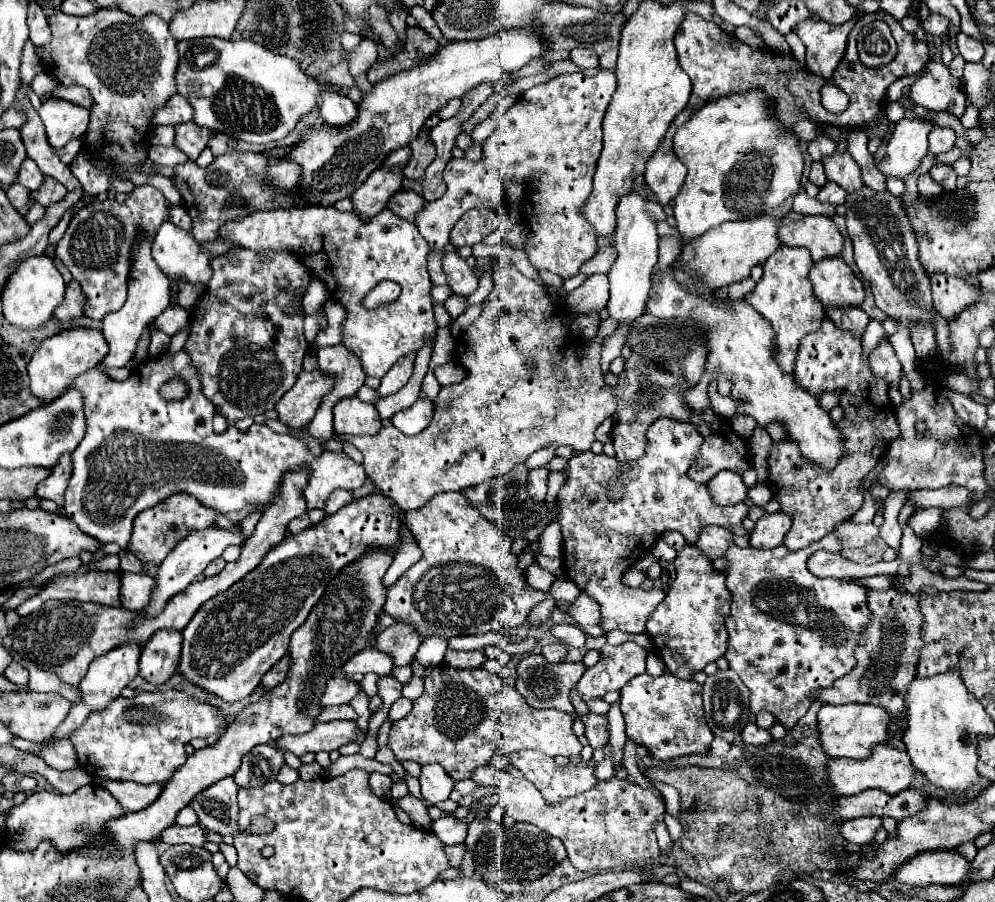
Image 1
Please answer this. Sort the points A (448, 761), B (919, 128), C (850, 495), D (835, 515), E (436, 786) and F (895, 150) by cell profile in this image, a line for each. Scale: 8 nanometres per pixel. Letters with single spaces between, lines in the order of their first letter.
A
B F
C D
E

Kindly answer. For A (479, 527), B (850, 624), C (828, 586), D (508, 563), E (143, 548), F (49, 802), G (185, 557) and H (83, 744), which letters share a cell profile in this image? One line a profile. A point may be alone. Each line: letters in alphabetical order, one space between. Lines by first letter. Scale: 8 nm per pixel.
A D
B C
E
F
G
H

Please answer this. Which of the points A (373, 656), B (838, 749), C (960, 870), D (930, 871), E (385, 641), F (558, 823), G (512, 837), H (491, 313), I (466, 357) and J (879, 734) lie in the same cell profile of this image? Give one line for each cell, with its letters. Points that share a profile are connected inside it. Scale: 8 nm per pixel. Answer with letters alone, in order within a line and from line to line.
A
B J
C D
E
F
G
H I

